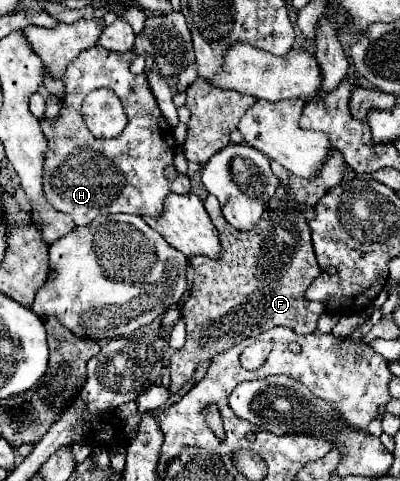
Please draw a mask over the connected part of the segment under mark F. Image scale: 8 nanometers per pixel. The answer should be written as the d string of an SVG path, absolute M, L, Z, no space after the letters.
M332 150L316 176L312 178L300 178L288 172L288 188L280 182L272 200L266 206L266 212L262 220L248 232L232 228L226 218L222 216L220 204L216 197L209 195L204 200L206 212L210 214L212 222L216 224L220 232L220 258L208 258L208 256L196 255L188 258L186 272L188 272L188 290L180 298L180 312L182 320L186 324L186 344L182 350L172 354L170 358L170 392L178 394L184 384L188 384L194 378L194 372L198 364L210 362L216 354L232 348L234 344L240 344L242 340L250 336L258 336L274 326L288 326L298 334L310 334L318 326L318 318L324 314L324 304L320 302L306 302L304 292L314 282L316 276L320 276L320 266L314 258L312 240L310 240L310 226L304 216L304 206L314 206L332 186L336 186L348 164L344 156L336 150Z

